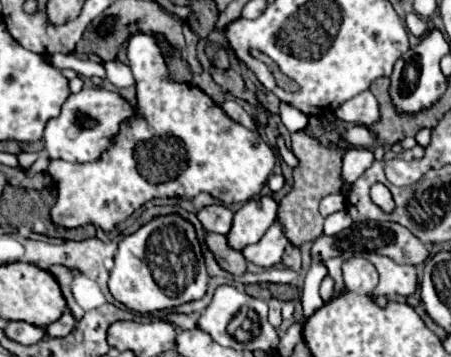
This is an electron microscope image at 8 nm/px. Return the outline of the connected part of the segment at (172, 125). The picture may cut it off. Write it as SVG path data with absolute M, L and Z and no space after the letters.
M135 33L127 47L129 67L135 77L137 87L137 117L121 129L121 137L113 141L113 149L103 153L93 163L69 163L55 159L49 163L49 175L55 179L57 203L51 209L51 217L58 226L75 228L79 225L99 225L111 231L117 223L127 219L135 209L153 197L195 197L201 191L211 193L225 205L245 203L259 195L267 177L275 169L275 153L257 133L245 129L243 125L229 119L223 109L211 103L211 97L199 87L189 83L177 83L169 77L167 69L167 47L157 35Z

